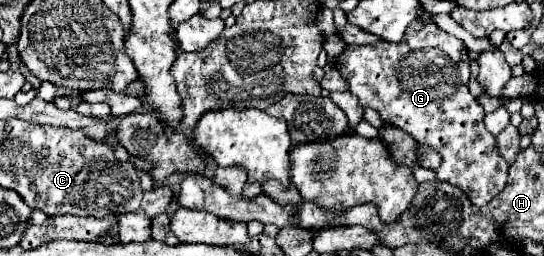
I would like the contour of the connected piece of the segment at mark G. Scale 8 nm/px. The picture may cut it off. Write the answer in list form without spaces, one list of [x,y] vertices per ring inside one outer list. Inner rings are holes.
[[[413,21],[407,31],[405,39],[397,43],[377,41],[373,45],[346,45],[343,53],[337,59],[336,68],[341,77],[349,83],[349,91],[359,97],[363,107],[371,107],[381,113],[381,117],[409,133],[417,143],[433,147],[441,155],[441,167],[437,169],[437,181],[453,183],[461,187],[469,201],[475,207],[483,207],[489,203],[497,193],[503,191],[507,183],[507,161],[499,155],[495,137],[483,125],[483,107],[477,99],[469,93],[469,51],[463,41],[445,33],[435,23]]]

